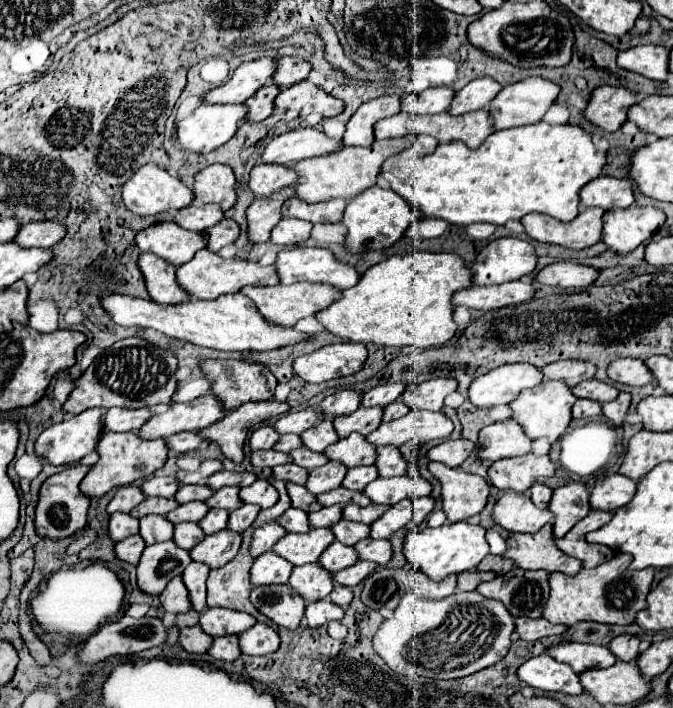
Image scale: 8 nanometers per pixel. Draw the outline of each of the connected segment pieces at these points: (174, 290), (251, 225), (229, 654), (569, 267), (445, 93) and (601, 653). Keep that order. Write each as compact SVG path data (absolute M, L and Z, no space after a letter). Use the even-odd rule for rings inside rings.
M142 253L138 265L146 277L148 293L156 303L176 305L190 301L188 293L184 293L184 289L180 289L176 281L176 267L172 267L168 261L152 253Z
M294 185L286 191L282 189L280 193L274 193L274 197L256 199L248 207L248 237L252 243L266 243L270 239L270 231L282 219L280 209L290 195L294 195Z
M226 635L226 637L216 637L206 651L210 657L218 661L236 661L240 657L238 649L238 637L236 635Z
M558 261L548 267L544 267L538 275L536 281L546 283L546 285L558 285L558 287L590 287L598 279L600 271L588 265L572 263L572 261Z
M430 87L418 95L406 95L402 99L402 109L416 115L434 115L448 111L448 105L452 103L452 97L456 95L450 87Z
M560 643L548 649L556 661L568 663L576 673L584 673L586 669L596 667L612 667L616 663L616 655L602 645L588 645L588 643Z

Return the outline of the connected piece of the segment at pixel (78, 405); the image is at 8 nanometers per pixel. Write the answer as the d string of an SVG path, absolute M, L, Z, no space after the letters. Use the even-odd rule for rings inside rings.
M142 337L122 339L112 347L104 349L92 361L92 365L82 373L74 391L64 403L64 411L70 415L78 415L90 407L140 409L140 407L150 407L158 403L170 403L174 389L178 387L178 379L174 381L176 369L178 369L178 361L170 349L160 349L158 345L152 345ZM162 363L164 363L164 369L162 369Z

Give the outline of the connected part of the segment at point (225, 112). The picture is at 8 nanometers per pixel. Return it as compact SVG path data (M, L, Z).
M202 103L190 117L178 121L178 143L186 151L208 153L224 145L238 131L238 123L246 119L248 107Z

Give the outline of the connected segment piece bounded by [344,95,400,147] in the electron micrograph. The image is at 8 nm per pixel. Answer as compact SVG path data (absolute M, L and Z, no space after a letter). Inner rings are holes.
M384 95L372 101L366 101L350 117L344 133L344 145L368 147L374 141L374 123L386 117L392 117L400 111L400 97Z

